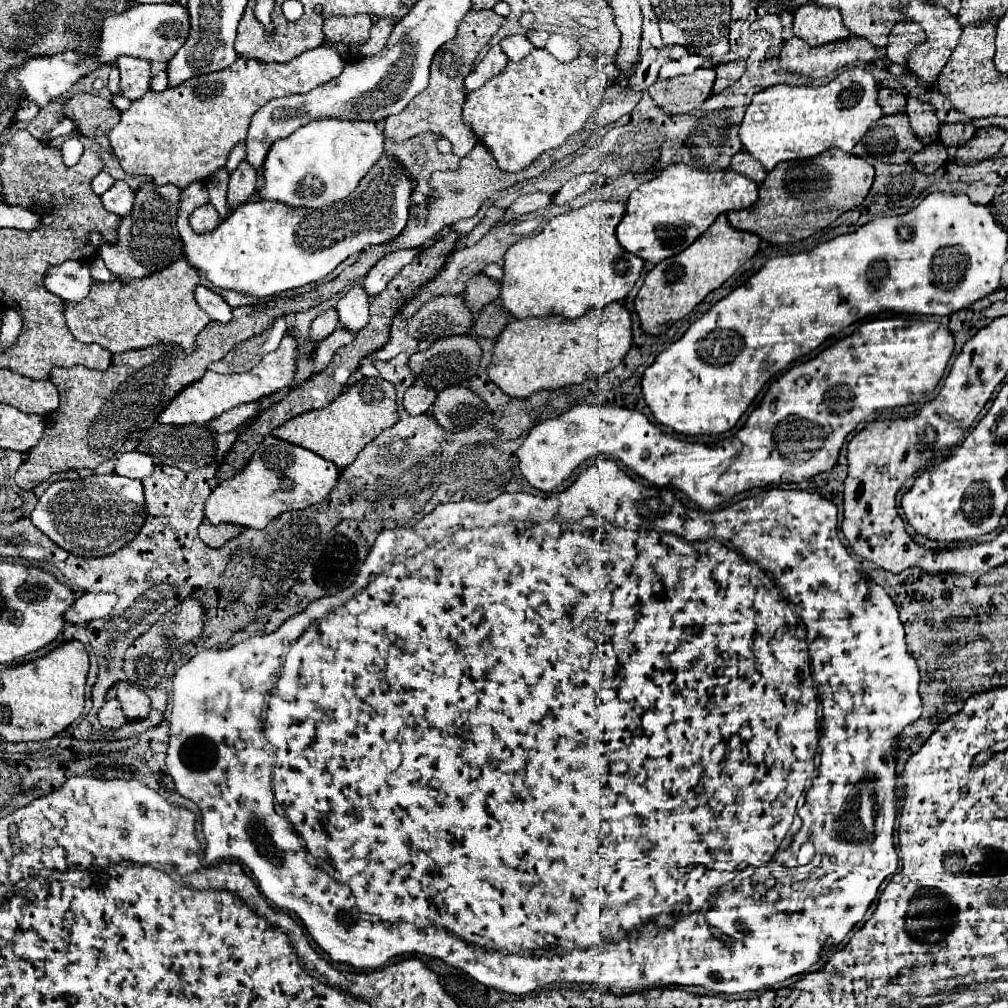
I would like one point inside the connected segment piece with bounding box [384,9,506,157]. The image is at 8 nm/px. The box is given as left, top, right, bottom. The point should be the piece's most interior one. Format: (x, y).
(438, 109)

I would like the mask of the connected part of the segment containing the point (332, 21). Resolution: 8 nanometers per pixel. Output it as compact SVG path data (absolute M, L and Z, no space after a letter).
M368 15L356 17L330 17L324 21L324 45L338 51L346 61L360 59L360 47L368 41L372 21Z

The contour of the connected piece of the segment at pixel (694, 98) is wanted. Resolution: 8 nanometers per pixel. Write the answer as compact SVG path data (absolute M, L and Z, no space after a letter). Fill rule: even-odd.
M700 67L688 77L676 77L676 79L666 79L666 81L656 81L648 91L650 97L662 105L664 109L672 109L674 113L690 113L698 109L712 93L712 83L714 83L714 69L710 67Z

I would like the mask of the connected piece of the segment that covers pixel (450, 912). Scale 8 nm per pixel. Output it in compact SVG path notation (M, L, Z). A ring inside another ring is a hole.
M598 459L598 461L596 461L596 463L594 463L594 465L592 465L592 467L588 467L588 469L586 469L586 471L582 471L582 473L580 473L580 475L578 475L578 479L576 479L576 481L574 481L574 483L572 483L572 485L570 485L570 487L568 487L568 489L566 489L566 491L562 491L562 493L558 493L558 497L556 497L556 495L550 495L550 497L538 497L538 495L532 495L532 494L530 494L530 493L526 493L526 492L517 492L517 493L506 493L506 492L504 492L504 493L502 493L502 495L498 495L498 497L496 497L496 499L492 499L492 501L486 501L486 503L476 503L476 501L460 501L460 503L444 503L444 505L438 505L438 507L436 507L436 509L434 509L434 511L432 511L432 513L428 513L428 515L424 515L424 517L422 517L422 519L420 519L420 521L418 521L418 523L416 523L416 525L414 525L414 527L408 527L408 528L405 528L405 527L398 527L398 528L395 528L395 529L386 529L386 531L382 531L382 533L380 533L380 535L378 535L378 539L376 539L376 543L374 543L374 545L372 545L372 549L370 549L370 553L368 553L368 557L366 557L366 561L364 561L364 563L362 563L362 567L360 567L360 571L358 571L358 577L356 577L356 579L355 579L355 580L354 580L354 582L353 582L353 583L352 583L352 585L350 585L350 587L348 587L348 589L344 589L344 591L340 591L340 593L336 593L336 595L330 595L330 597L322 597L322 599L318 599L318 601L312 601L312 603L310 603L310 605L308 605L308 607L306 607L306 609L304 609L304 611L302 611L302 613L298 613L298 615L294 615L294 617L290 617L290 619L286 619L286 621L284 621L284 623L282 623L282 625L280 625L280 627L278 627L278 629L276 629L276 631L274 631L274 633L268 633L268 635L250 635L250 637L248 637L248 639L244 639L244 641L240 641L240 643L236 643L236 645L232 645L232 647L228 647L228 649L206 649L206 651L200 651L200 653L198 653L198 655L194 655L194 657L192 657L192 659L190 659L190 661L188 661L188 663L186 663L186 665L182 665L182 667L180 667L180 669L178 669L178 671L176 671L176 675L174 675L174 681L172 681L172 715L170 715L170 745L168 745L168 755L166 755L166 767L168 767L168 773L170 773L170 775L172 775L172 779L174 779L174 783L176 783L176 791L178 791L178 793L180 793L180 795L182 795L182 797L186 797L186 799L192 799L192 801L194 801L194 803L196 803L196 805L198 805L198 807L200 807L200 811L202 811L202 831L204 831L204 837L206 837L206 851L204 851L204 861L206 861L206 865L210 865L210 863L214 863L214 861L218 861L218 859L238 859L238 861L242 861L242 863L244 863L244 865L248 865L248 867L250 867L250 871L252 871L252 873L254 873L254 877L256 877L256 879L258 879L258 885L260 885L260 891L262 891L262 893L264 893L264 895L266 895L266 899L268 899L268 901L272 901L272 903L274 903L274 905L276 905L276 907L280 907L280 909L288 909L288 911L294 911L294 913L296 913L296 915L298 915L298 917L300 917L300 919L302 919L302 923L304 923L304 927L306 927L306 931L308 931L308 933L310 933L310 935L312 935L312 939L314 939L314 941L316 941L316 943L318 943L318 947L320 947L320 949L324 949L324 951L326 951L326 953L328 953L328 955L330 955L330 959L332 959L332 961L334 961L334 963L346 963L346 965L352 965L352 967L356 967L356 969L378 969L378 967L382 967L382 965L384 965L384 963L386 963L386 961L388 961L388 959L392 959L392 957L396 957L396 955L408 955L408 953L422 953L422 955L428 955L428 957L436 957L436 959L442 959L442 961L446 961L446 963L448 963L448 965L452 965L452 967L456 967L456 969L462 969L462 971L464 971L464 973L468 973L468 975L472 975L472 977L474 977L474 979L476 979L476 981L478 981L478 983L482 983L482 985L486 985L486 987L494 987L494 989L496 989L496 991L500 991L500 993L508 993L508 995L530 995L530 993L534 993L534 991L538 991L538 989L544 989L544 987L546 987L546 985L550 985L550 983L598 983L598 985L606 985L606 987L614 987L614 989L618 989L618 991L645 991L645 990L648 990L648 989L650 989L650 988L654 988L654 987L658 987L658 986L679 986L679 987L680 987L680 986L696 986L696 987L704 987L704 989L708 989L708 991L713 991L713 993L746 993L746 991L762 991L762 989L768 989L768 987L772 987L772 985L776 985L776 983L782 983L782 981L786 981L786 979L788 979L788 977L792 977L792 975L800 975L800 973L806 973L806 971L808 971L808 969L810 969L810 967L812 967L812 965L814 965L814 963L816 963L816 959L818 959L818 957L820 957L820 953L822 953L822 947L824 947L824 943L826 943L826 941L828 941L828 939L830 939L830 937L832 937L832 941L834 941L834 945L838 945L838 943L840 943L840 941L842 941L842 939L844 939L844 937L846 937L846 935L848 935L848 933L850 933L850 929L852 929L852 927L854 927L854 925L856 925L856 923L858 923L858 921L860 921L860 919L862 919L862 917L864 917L864 913L866 913L866 909L868 909L868 907L870 907L870 903L872 903L872 901L874 901L874 899L876 899L876 893L878 893L878 887L880 887L880 885L882 885L882 881L884 881L884 879L886 879L886 877L888 877L888 875L892 875L892 873L894 873L894 871L896 871L896 867L898 867L898 855L896 855L896 849L894 849L894 841L892 841L892 833L894 833L894 821L896 821L896 805L894 805L894 801L896 801L896 769L895 769L895 767L894 767L894 766L895 766L895 759L894 759L894 753L896 753L896 747L898 747L898 741L896 741L896 737L898 737L898 735L900 735L900 733L902 733L902 729L904 729L904 727L906 727L906 725L908 725L908 723L914 723L914 721L916 721L916 719L918 719L918 717L920 717L920 709L922 709L922 705L920 705L920 695L918 695L918 683L920 683L920 675L918 675L918 667L916 667L916 661L914 661L914 659L912 659L912 657L910 657L910 653L908 653L908 651L906 651L906 643L904 643L904 625L902 625L902 623L900 623L900 619L898 619L898 609L896 609L896 605L894 605L894 601L892 601L892 599L890 599L890 597L888 597L888 593L886 593L886 591L884 591L884 589L882 589L882 587L878 587L878 585L874 585L874 587L870 587L870 583L868 583L868 581L866 581L866 579L864 579L864 575L862 575L862 571L860 571L860 567L858 567L858 563L856 563L856 561L854 561L854 559L852 559L852 557L850 557L850 555L848 555L848 551L846 551L846 547L844 547L844 545L842 545L842 541L840 541L840 539L838 539L838 511L836 511L836 505L834 505L834 503L832 503L832 501L830 501L830 499L826 499L826 497L822 497L822 495L818 495L818 493L808 493L808 491L788 491L788 489L768 489L768 491L762 491L762 493L758 493L758 495L752 495L752 497L746 497L746 499L742 499L742 501L736 501L736 503L732 503L732 505L728 505L728 507L726 507L726 509L718 509L718 511L708 511L708 513L704 513L704 511L696 511L696 509L686 509L686 507L684 507L684 505L682 505L682 503L680 503L680 501L678 501L678 499L676 499L676 497L674 497L674 495L672 495L672 491L670 491L670 489L654 489L654 487L646 487L646 485L642 485L642 483L636 483L636 481L634 481L634 479L630 479L630 477L628 477L628 475L626 475L626 473L624 473L624 471L622 471L622 469L620 469L620 467L618 467L618 465L616 465L616 461L612 461L612 459ZM706 537L712 537L712 539L724 539L724 541L730 541L730 543L732 543L732 547L734 547L734 551L732 551L732 547L730 547L730 545L722 545L722 541L712 541L712 539L706 539ZM782 595L784 595L784 597L786 597L786 599L788 599L788 601L790 601L790 603L792 603L792 605L794 605L794 607L796 607L796 613L798 613L798 615L800 615L800 619L802 619L802 621L804 621L804 625L806 625L806 629L804 629L804 625L802 625L802 621L800 621L800 619L798 619L798 615L796 615L796 613L794 613L794 611L792 611L792 607L790 607L790 603L788 603L788 601L786 601L786 599L784 599L784 597L782 597ZM818 701L822 701L822 709L824 709L824 713L822 713L822 721L820 721L820 729L822 729L822 737L820 737L820 739L818 739L818 715L816 715L816 707L818 707ZM816 745L818 745L818 773L814 773L814 755L816 755ZM812 773L814 773L814 781L810 781L810 789L806 789L806 781L808 781L808 779L810 779L810 775L812 775ZM872 781L874 781L874 782L875 782L875 786L876 786L876 787L874 787L874 797L872 797L872 801L850 801L850 799L856 799L856 797L864 797L864 795L862 795L862 793L866 793L866 791L868 791L868 786L869 786L869 783L872 783ZM796 801L798 801L798 817L800 817L800 819L802 819L802 827L806 827L806 833L808 833L808 841L812 841L812 845L814 845L814 849L816 849L816 855L814 855L814 859L812 859L812 861L810 861L810 863L808 863L808 865L806 865L806 867L802 867L802 873L794 873L794 877L790 877L790 879L778 879L778 881L780 881L780 885L778 885L778 889L774 889L774 891L778 891L778 899L776 899L776 901L774 901L774 903L772 903L772 901L768 901L768 899L766 899L766 897L760 897L760 899L754 899L754 897L752 897L752 893L754 893L754 891L748 891L748 893L740 893L740 891L732 891L732 897L728 897L728 901L722 901L722 899L718 899L718 901L716 901L716 903L714 903L714 905L712 905L712 907L710 907L710 909L706 909L706 919L702 919L702 915L696 915L696 913L700 913L700 911L702 911L702 909L704 909L704 907L706 907L706 905L704 905L704 903L706 903L706 901L708 901L708 899L710 899L710 897L714 897L714 895L716 895L716 893L718 893L718 889L720 889L720 887L722 887L722 885L726 885L726 879L732 879L732 875L736 875L736 873L738 873L738 871L742 871L742 869L746 869L746 867L762 867L762 865L766 865L766 863L768 863L768 861L770 861L770 859L772 859L772 857L774 857L774 853L776 853L776 849L778 849L778 845L780 845L780 841L782 841L782 839L784 839L784 837L786 837L786 833L788 833L788 829L790 829L790 825L792 825L792 817L794 817L794 811L796 811ZM358 909L362 909L362 913L368 913L368 915L378 915L378 917L380 917L380 919L382 919L382 921L386 921L386 923L372 923L372 921L368 921L368 919L366 919L366 917L364 917L364 915L362 915L362 913L360 913L360 911L358 911ZM658 913L690 913L690 915L688 915L688 917L682 917L682 915L678 915L678 921L670 921L670 925L662 925L662 929L644 929L644 927L646 927L646 925L648 925L648 923L654 923L654 921L656 921L656 919L658 919ZM622 933L628 933L628 935L626 935L626 937L624 937L624 939L622 939L622 941L618 941L618 943L606 943L606 941L610 941L610 937L622 937ZM514 953L566 953L566 955L556 955L556 957L522 957L522 955L514 955Z

